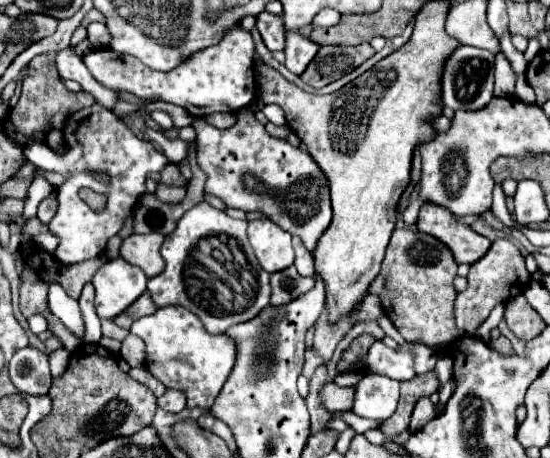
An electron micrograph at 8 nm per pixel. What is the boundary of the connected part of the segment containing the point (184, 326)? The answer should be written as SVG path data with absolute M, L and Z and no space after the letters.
M177 305L159 307L153 315L137 319L131 325L131 333L141 337L147 345L145 365L151 375L157 377L165 387L183 391L187 395L189 409L209 409L213 405L237 359L237 345L229 335L209 335L197 315Z

